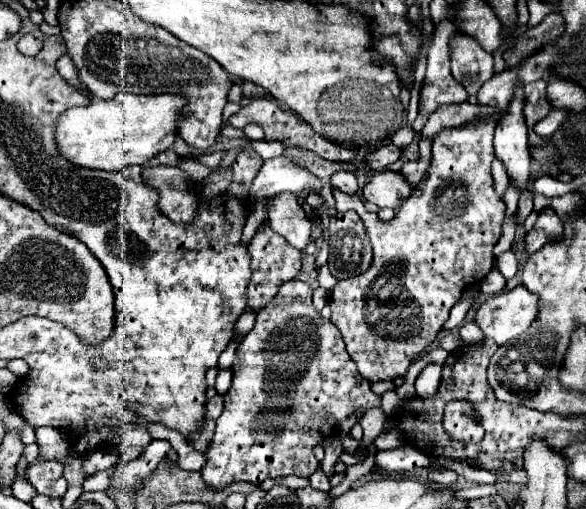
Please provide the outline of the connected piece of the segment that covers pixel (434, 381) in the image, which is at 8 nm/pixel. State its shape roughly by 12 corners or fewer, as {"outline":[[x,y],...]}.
{"outline":[[428,364],[414,382],[416,394],[430,398],[440,386],[442,364]]}

